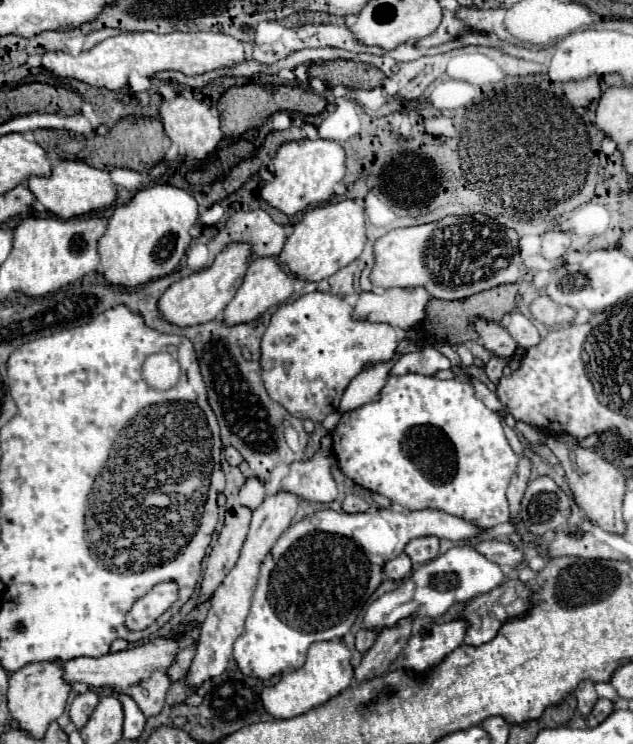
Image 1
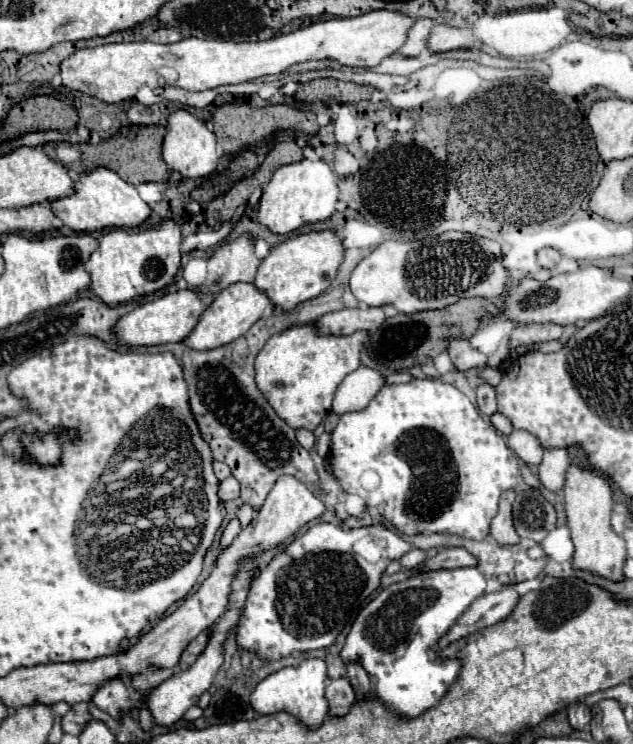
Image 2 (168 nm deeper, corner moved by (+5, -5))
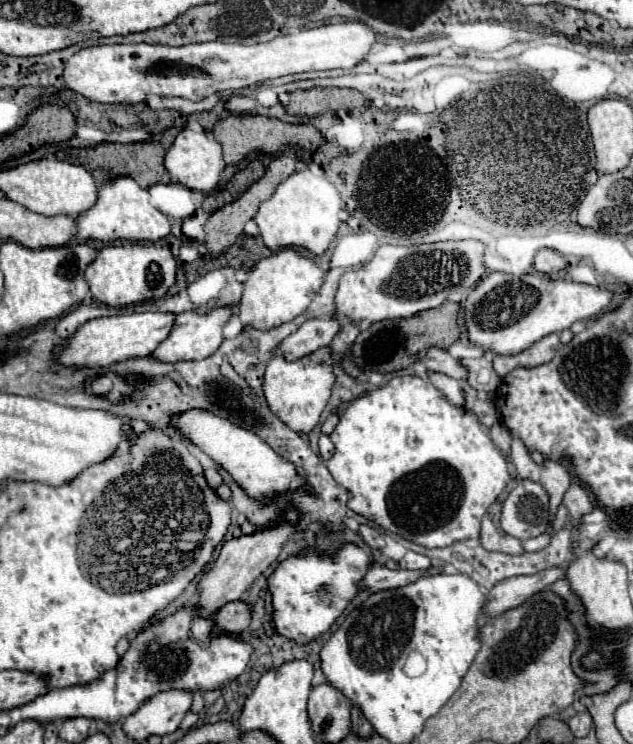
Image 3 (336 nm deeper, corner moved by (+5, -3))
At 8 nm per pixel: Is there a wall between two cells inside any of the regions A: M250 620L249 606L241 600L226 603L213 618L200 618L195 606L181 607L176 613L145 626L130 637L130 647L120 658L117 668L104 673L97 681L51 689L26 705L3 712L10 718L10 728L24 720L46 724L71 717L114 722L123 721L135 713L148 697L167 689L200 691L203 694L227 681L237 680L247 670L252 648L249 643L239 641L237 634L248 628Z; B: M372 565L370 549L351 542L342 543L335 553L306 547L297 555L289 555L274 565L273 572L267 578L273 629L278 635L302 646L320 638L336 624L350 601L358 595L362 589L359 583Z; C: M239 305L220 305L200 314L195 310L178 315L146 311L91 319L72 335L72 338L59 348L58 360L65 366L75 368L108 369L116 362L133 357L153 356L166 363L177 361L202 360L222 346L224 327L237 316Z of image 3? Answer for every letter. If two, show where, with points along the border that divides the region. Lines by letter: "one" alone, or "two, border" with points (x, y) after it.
A: two, border (213, 618), (213, 626), (210, 633), (212, 636), (236, 634)
B: one
C: two, border (177, 315), (167, 337), (151, 355)

